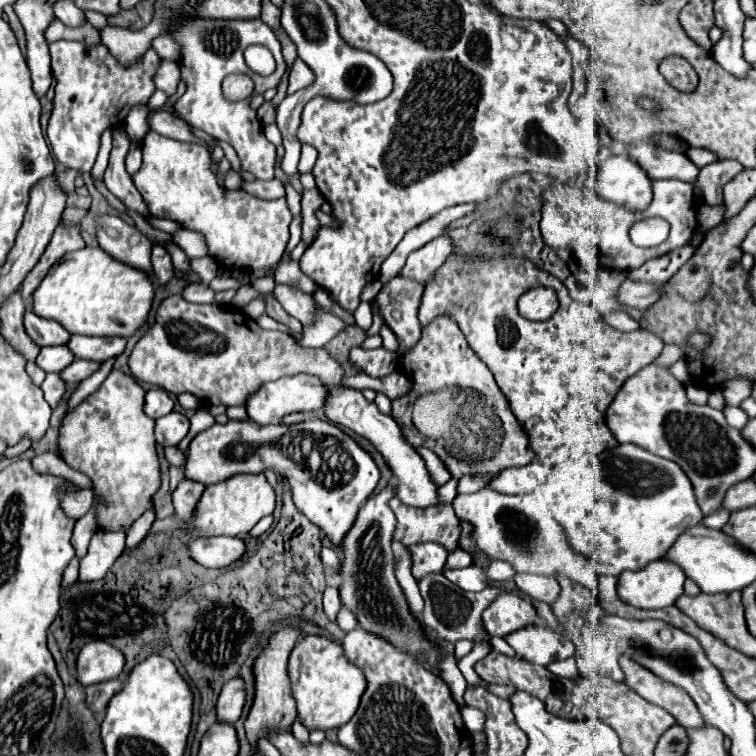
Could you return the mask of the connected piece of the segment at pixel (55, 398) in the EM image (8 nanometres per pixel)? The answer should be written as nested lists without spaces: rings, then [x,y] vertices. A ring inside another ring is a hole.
[[[48,373],[46,379],[44,379],[44,383],[42,383],[40,387],[42,387],[42,391],[44,391],[44,399],[50,403],[52,409],[56,409],[58,403],[62,401],[64,393],[66,393],[64,381],[58,377],[58,373]]]

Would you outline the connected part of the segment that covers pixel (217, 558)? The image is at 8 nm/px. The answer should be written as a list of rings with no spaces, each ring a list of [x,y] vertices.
[[[200,537],[190,541],[190,557],[204,567],[228,567],[244,555],[240,537]]]

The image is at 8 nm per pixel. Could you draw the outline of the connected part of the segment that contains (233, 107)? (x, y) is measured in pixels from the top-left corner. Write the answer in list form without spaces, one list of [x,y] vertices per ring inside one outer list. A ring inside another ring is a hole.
[[[188,19],[174,29],[172,39],[176,39],[182,45],[182,59],[178,63],[180,63],[182,79],[186,81],[186,93],[182,95],[182,99],[176,101],[176,111],[180,113],[180,117],[184,117],[194,127],[204,129],[206,133],[218,137],[220,141],[230,143],[236,149],[238,157],[246,161],[248,173],[256,175],[258,179],[266,179],[266,181],[272,179],[274,165],[276,165],[276,147],[264,137],[262,125],[256,119],[256,111],[250,107],[250,97],[242,101],[228,101],[222,93],[222,79],[232,73],[244,73],[254,81],[252,95],[262,95],[266,89],[276,87],[280,83],[280,77],[286,71],[286,61],[280,53],[280,43],[274,37],[272,29],[260,19],[250,19],[250,21]],[[254,43],[264,45],[274,53],[276,71],[268,77],[256,75],[244,63],[242,53],[248,45],[254,45]]]

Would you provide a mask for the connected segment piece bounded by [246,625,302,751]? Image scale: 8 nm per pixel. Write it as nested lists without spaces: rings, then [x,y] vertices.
[[[282,625],[276,633],[270,635],[268,645],[262,649],[262,653],[254,661],[254,703],[250,707],[248,719],[246,719],[246,735],[252,745],[252,751],[256,751],[256,737],[266,737],[268,727],[280,727],[290,729],[296,719],[296,701],[292,699],[292,685],[288,675],[288,655],[292,647],[298,643],[302,631],[294,625]]]

